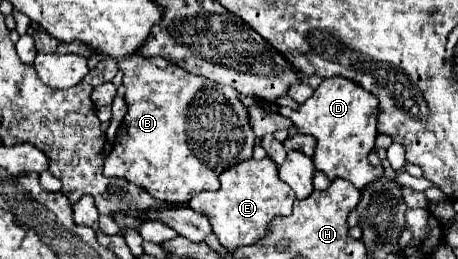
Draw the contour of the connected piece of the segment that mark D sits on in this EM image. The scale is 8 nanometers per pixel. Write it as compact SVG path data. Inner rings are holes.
M328 77L320 83L314 95L300 105L298 111L279 106L278 112L292 119L292 123L298 127L298 133L316 137L316 151L312 161L316 169L328 175L328 179L340 177L362 189L382 175L380 167L372 167L366 159L368 153L374 149L374 139L378 135L378 99L370 91L364 91L350 79Z

